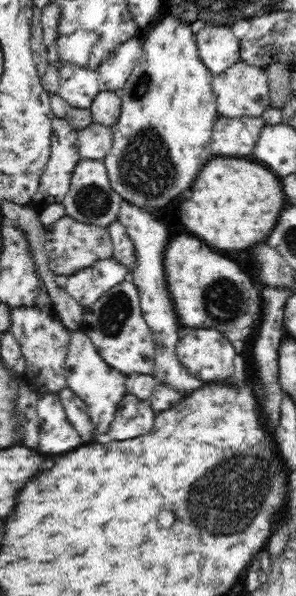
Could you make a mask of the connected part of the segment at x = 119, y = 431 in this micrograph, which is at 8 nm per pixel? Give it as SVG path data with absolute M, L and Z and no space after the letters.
M126 395L117 408L113 426L105 432L105 436L99 436L97 440L99 442L129 440L129 438L137 438L145 432L151 432L156 413L148 400Z

